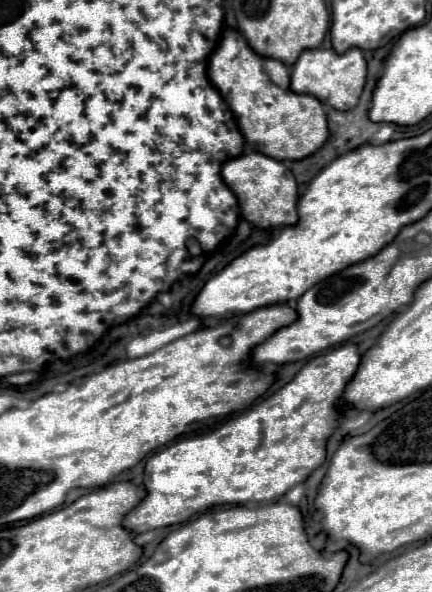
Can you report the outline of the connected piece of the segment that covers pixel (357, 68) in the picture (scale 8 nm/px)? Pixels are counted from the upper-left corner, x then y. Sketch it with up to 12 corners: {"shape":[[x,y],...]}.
{"shape":[[359,48],[305,50],[291,90],[335,110],[357,106],[367,80]]}

